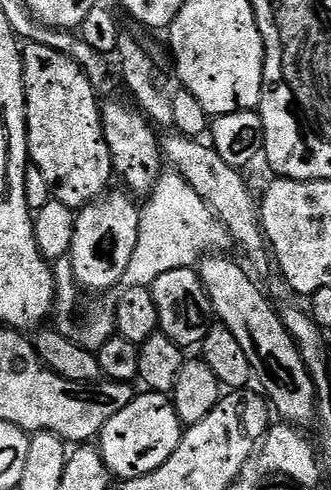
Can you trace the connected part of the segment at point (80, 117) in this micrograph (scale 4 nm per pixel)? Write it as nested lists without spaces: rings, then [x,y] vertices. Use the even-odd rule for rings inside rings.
[[[26,43],[22,47],[22,80],[26,90],[29,162],[44,173],[53,198],[81,209],[111,186],[114,175],[108,145],[102,140],[102,109],[100,99],[94,96],[96,88],[76,61],[39,43]]]

